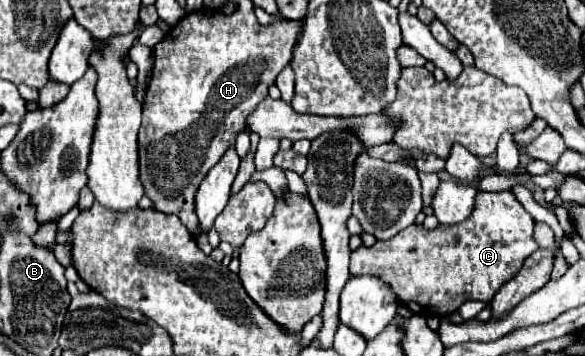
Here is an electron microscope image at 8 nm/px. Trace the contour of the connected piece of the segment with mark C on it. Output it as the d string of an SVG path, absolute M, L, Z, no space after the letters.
M510 190L478 192L474 212L464 224L452 228L438 226L436 230L426 230L424 226L412 224L388 242L376 242L370 248L360 246L358 250L352 252L350 274L380 276L386 284L392 286L398 300L406 304L414 314L448 316L456 312L466 300L480 300L488 304L492 296L498 292L498 288L520 272L526 256L538 250L538 244L532 238L532 228L534 228L534 218L516 200L514 192Z

